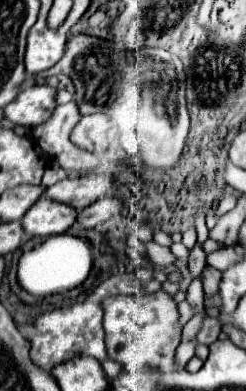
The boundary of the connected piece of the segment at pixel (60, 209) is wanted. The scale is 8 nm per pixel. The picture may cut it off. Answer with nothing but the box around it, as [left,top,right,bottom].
[22,199,78,237]

